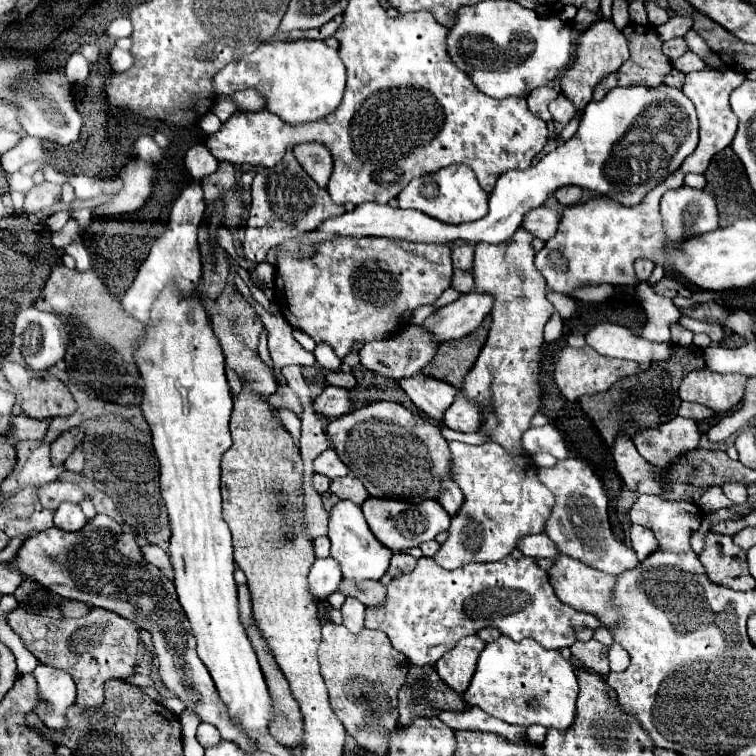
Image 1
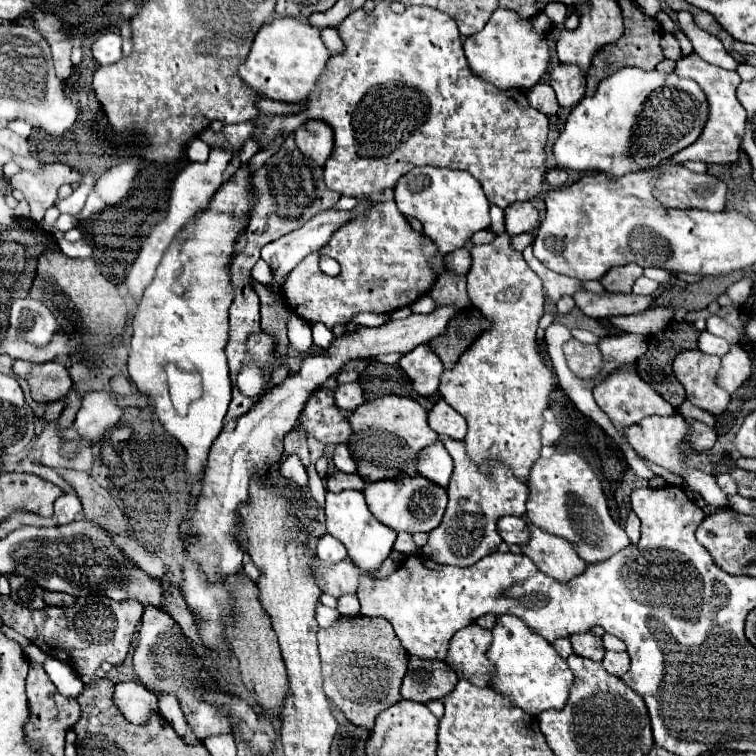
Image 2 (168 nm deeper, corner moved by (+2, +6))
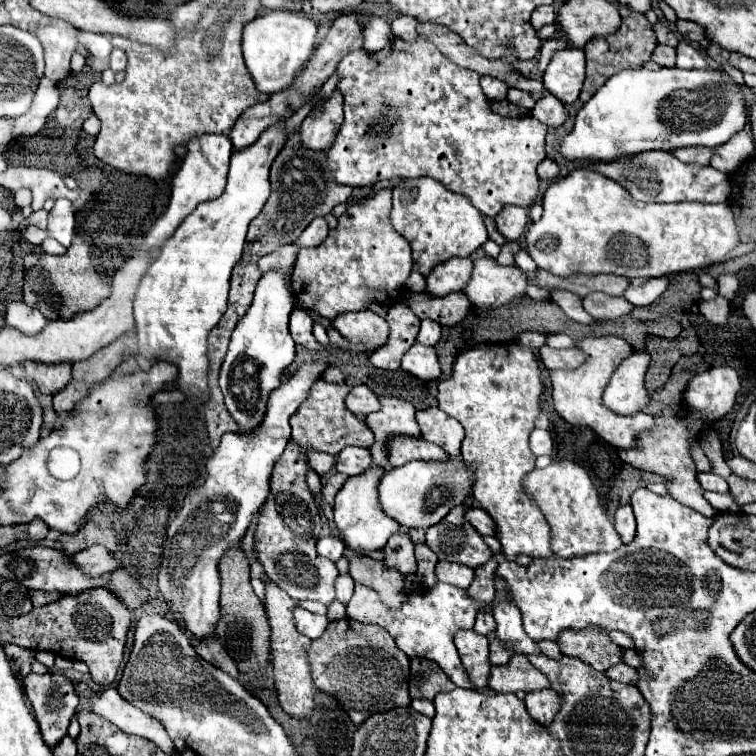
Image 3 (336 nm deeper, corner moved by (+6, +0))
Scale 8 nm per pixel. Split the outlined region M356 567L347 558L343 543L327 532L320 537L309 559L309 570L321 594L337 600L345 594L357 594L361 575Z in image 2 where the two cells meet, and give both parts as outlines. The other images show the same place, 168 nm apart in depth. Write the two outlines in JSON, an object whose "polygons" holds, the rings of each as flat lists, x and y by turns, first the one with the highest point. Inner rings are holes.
{"polygons":[[[327,532,320,537,315,552,318,558,328,564,338,563,347,558,347,549,343,547,343,543]],[[315,551,311,552,309,559,309,570,321,594,331,595,337,600,345,594,357,594,361,575,356,567,349,558,334,564,325,563]]]}

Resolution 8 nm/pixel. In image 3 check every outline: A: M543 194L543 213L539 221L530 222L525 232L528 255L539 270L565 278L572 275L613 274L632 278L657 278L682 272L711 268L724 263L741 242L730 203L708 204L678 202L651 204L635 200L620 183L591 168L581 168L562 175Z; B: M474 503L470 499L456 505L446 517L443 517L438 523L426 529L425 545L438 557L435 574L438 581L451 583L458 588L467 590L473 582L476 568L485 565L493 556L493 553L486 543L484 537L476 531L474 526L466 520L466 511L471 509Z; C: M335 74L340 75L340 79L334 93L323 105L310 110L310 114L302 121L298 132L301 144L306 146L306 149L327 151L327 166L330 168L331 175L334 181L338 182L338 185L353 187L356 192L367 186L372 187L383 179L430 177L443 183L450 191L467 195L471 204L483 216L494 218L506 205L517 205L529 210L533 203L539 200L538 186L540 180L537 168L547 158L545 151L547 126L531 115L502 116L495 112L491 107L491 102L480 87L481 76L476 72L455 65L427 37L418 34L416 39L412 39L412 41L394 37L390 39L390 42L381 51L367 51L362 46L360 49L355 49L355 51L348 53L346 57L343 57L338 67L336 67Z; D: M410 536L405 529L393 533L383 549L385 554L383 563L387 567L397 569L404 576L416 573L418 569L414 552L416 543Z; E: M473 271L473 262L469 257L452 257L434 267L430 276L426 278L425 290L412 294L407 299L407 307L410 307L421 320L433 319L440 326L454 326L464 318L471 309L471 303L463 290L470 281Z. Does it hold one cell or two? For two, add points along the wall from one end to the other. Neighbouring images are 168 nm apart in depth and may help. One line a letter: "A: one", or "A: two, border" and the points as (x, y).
A: one
B: two, border (438, 560), (458, 562), (469, 566), (473, 570)
C: two, border (335, 90), (342, 97), (343, 120), (339, 125), (333, 142), (326, 150)
D: one
E: two, border (424, 291), (433, 296), (441, 296), (456, 290), (462, 291)

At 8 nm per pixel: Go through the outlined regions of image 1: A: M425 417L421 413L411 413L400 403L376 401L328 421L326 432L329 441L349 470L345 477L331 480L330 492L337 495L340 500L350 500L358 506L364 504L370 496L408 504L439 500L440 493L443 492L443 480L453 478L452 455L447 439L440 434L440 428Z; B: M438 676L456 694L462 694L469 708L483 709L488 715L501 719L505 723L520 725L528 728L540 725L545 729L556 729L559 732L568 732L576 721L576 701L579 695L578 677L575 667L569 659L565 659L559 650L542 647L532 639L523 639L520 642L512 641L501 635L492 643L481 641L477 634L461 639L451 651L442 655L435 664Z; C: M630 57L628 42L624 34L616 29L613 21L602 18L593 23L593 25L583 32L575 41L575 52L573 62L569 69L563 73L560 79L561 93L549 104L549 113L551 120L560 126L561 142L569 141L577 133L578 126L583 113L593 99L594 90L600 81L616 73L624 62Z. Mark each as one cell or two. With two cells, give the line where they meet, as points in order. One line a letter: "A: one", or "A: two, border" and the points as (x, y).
A: two, border (349, 474), (355, 476), (371, 495)
B: two, border (487, 644), (477, 657), (474, 671), (466, 688), (460, 693)
C: two, border (560, 93), (571, 102), (574, 108), (573, 116), (565, 125), (560, 127)

